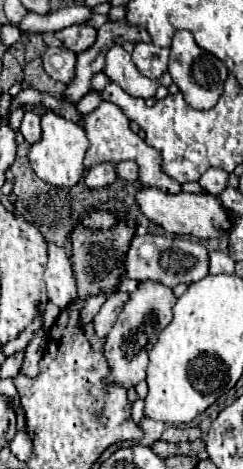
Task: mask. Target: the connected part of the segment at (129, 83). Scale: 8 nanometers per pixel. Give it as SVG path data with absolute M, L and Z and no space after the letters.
M114 45L108 49L104 73L134 97L150 99L158 89L156 81L142 77L138 69L134 69L134 63L130 61L130 53L126 53L122 45Z

